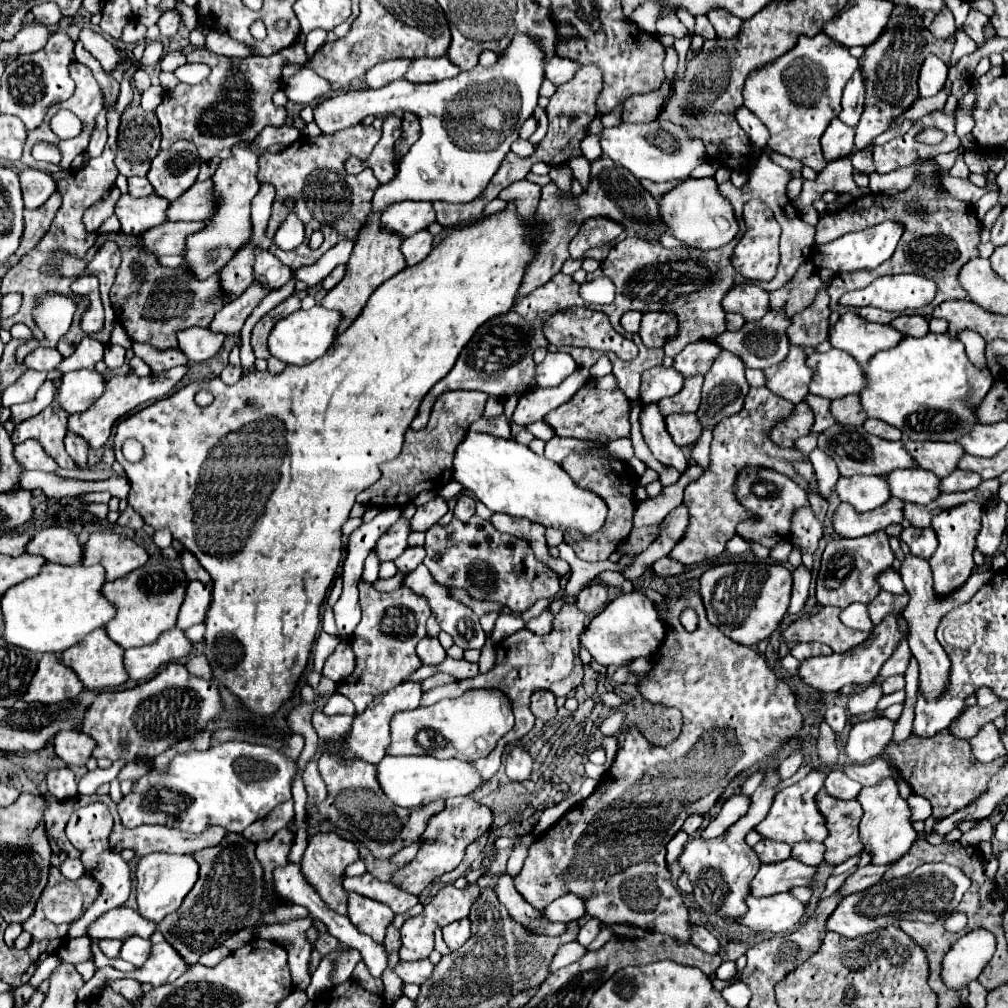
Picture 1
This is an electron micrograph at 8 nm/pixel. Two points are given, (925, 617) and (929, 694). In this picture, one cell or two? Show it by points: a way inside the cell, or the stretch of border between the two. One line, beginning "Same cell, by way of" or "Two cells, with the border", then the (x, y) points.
Same cell, by way of (936, 649), (943, 667)

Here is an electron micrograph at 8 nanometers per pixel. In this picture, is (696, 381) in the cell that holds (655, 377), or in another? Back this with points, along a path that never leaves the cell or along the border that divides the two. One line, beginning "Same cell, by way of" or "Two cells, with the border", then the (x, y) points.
Two cells, with the border (657, 403), (664, 398), (678, 394), (684, 387), (685, 379)

